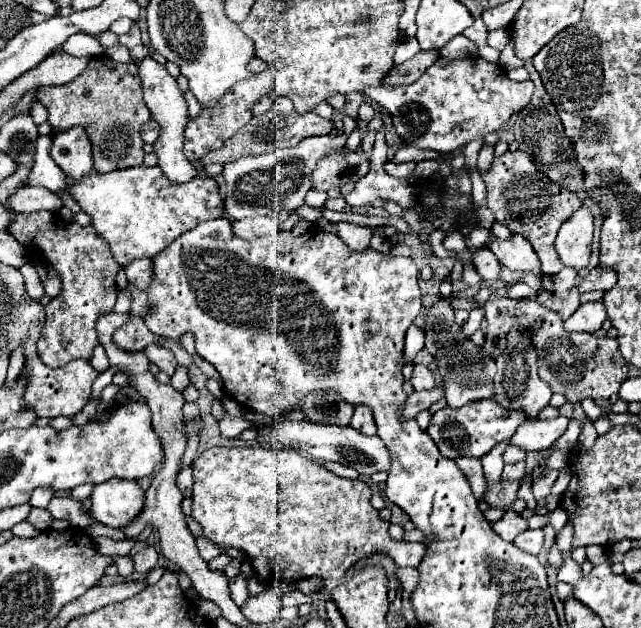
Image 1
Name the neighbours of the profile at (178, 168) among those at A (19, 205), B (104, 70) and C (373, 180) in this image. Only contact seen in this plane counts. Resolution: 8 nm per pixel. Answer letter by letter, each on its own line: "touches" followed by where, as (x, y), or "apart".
A: apart
B: touches (142, 92)
C: apart

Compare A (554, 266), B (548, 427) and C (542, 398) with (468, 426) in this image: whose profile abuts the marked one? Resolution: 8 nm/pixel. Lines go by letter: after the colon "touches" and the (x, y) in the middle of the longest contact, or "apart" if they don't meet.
A: apart
B: touches (517, 429)
C: touches (509, 409)

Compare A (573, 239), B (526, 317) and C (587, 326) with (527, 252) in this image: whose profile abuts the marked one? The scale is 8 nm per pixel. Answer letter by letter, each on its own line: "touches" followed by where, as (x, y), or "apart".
A: apart
B: apart
C: apart

